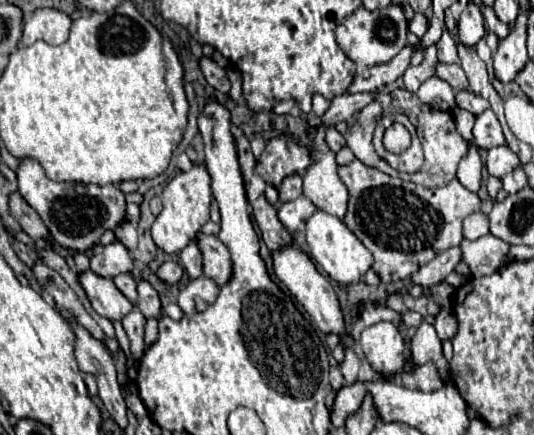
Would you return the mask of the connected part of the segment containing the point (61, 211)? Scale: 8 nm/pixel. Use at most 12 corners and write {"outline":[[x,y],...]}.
{"outline":[[34,160],[18,192],[66,250],[88,252],[126,216],[116,184],[52,182]]}

